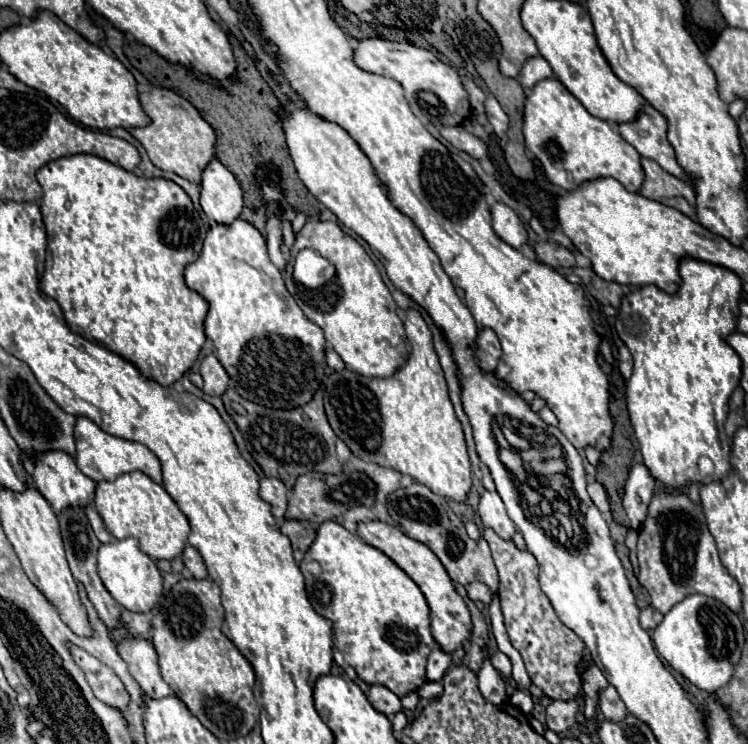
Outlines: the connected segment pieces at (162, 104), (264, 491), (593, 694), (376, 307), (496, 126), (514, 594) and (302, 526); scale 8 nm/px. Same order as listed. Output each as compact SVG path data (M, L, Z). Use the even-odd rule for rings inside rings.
M153 88L151 92L141 94L141 106L151 118L151 124L145 128L133 128L131 134L147 150L151 162L161 170L175 172L181 178L199 184L201 172L211 160L215 160L215 130L201 118L193 104L167 88Z
M261 478L259 496L271 506L271 512L277 520L283 520L287 510L287 488L279 478Z
M585 654L585 660L589 662L589 670L583 674L583 690L585 690L584 716L586 718L592 718L596 713L599 692L601 692L603 688L607 688L609 682L607 682L607 678L599 672L599 668L595 666L595 662L591 660L589 654Z
M309 220L297 234L295 246L317 248L319 254L335 264L335 288L309 290L305 286L293 286L291 292L303 314L323 330L327 344L331 344L343 358L347 370L371 378L389 378L403 368L411 346L407 342L403 322L397 316L397 304L363 246L355 238L347 236L335 222L321 220ZM335 256L347 256L347 260Z
M489 94L487 100L485 100L485 112L487 112L487 118L489 118L495 134L497 134L499 138L505 138L505 132L507 132L507 128L509 128L509 118L507 118L507 114L503 112L503 108L499 106L499 102L495 100L495 96L491 96L491 94Z
M485 528L483 538L491 546L493 562L499 572L499 600L505 618L505 628L513 648L519 650L527 674L551 700L571 700L581 690L577 662L583 656L583 640L569 630L557 616L549 598L537 582L537 560L531 552L521 552L513 542L499 538L491 528Z
M285 520L285 524L281 524L281 532L291 540L293 554L295 554L295 562L301 562L303 560L303 554L313 544L315 530L317 530L317 526L311 524L311 522Z

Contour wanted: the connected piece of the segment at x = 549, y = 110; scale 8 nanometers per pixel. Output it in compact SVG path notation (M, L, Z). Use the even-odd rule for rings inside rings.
M555 78L541 80L525 100L525 146L539 158L547 178L563 190L577 190L587 180L615 178L629 192L639 192L645 172L639 152L609 122L591 116L583 104Z

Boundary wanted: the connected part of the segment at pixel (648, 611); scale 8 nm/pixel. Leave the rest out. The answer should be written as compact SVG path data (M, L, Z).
M647 606L641 610L641 626L645 630L655 630L661 620L663 620L663 614L657 612L653 606Z

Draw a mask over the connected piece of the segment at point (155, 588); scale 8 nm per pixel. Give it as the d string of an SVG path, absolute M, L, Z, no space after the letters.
M135 538L113 540L111 544L103 544L99 548L97 562L99 576L105 588L123 608L127 608L129 612L151 612L163 590L163 576L155 566L155 562L139 548L139 542Z

